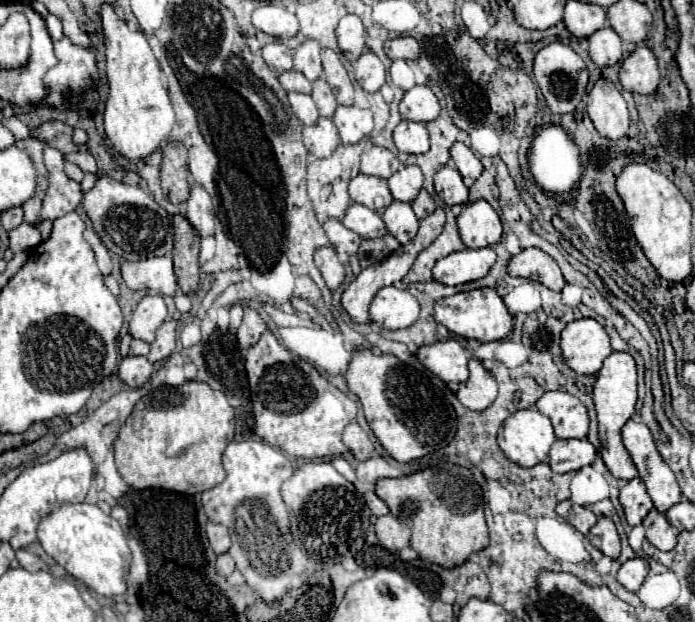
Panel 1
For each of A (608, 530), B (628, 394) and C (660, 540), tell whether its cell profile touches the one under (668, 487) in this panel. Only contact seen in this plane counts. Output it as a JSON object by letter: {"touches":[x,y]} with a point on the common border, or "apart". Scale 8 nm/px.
{"A":"apart","B":{"touches":[626,448]},"C":{"touches":[658,511]}}

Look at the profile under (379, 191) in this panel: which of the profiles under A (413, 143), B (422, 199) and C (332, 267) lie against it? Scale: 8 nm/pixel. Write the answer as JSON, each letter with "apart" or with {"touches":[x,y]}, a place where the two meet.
{"A":"apart","B":"apart","C":"apart"}

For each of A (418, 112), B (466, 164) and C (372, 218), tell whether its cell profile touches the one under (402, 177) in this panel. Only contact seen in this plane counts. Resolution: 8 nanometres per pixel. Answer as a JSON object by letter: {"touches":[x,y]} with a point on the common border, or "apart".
{"A":"apart","B":"apart","C":"apart"}

